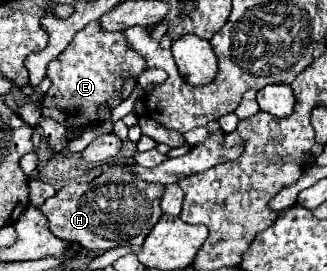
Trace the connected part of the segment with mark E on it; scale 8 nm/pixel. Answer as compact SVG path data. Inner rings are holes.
M99 22L85 26L75 34L71 44L49 62L47 76L51 78L51 88L41 100L41 112L55 116L57 122L65 124L65 128L85 128L99 124L97 106L109 104L111 108L119 106L137 84L137 76L145 70L145 60L137 56L137 52L129 52L125 48L123 32L109 34L101 30Z

